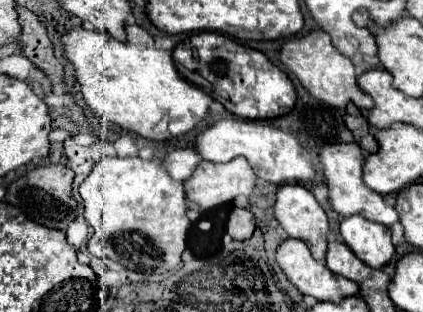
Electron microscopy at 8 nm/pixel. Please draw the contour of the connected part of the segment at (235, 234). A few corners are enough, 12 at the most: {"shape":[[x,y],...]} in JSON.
{"shape":[[235,208],[227,220],[233,240],[249,240],[255,230],[251,210]]}

